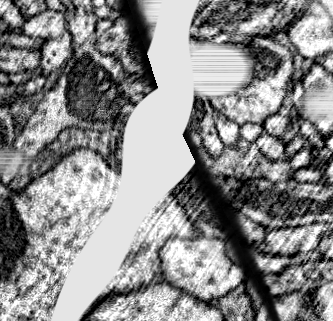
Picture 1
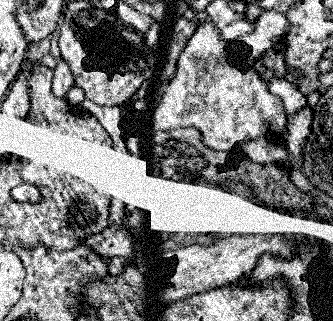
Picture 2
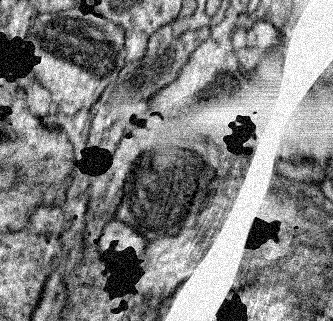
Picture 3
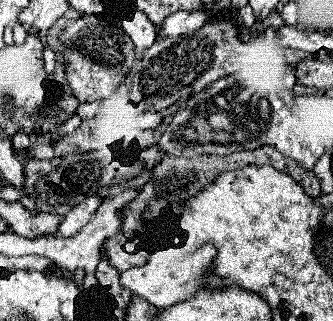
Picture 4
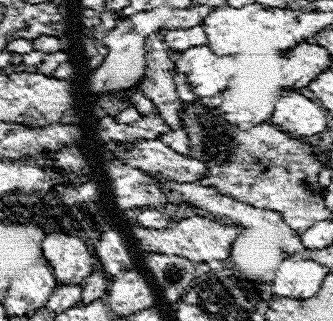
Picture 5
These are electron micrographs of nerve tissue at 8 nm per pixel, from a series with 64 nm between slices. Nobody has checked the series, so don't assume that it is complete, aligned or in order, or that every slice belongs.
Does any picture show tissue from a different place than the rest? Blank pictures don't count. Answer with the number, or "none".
5

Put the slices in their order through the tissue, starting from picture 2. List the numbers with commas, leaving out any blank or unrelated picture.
2, 3, 1, 4

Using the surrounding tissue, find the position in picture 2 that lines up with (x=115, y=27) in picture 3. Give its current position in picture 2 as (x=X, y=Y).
(x=148, y=17)

